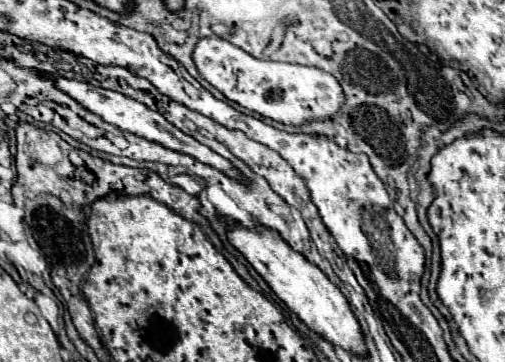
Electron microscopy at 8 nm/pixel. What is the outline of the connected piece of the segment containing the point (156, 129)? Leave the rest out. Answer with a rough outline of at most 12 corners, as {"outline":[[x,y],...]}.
{"outline":[[57,77],[57,87],[121,131],[241,179],[227,159],[117,91]]}

